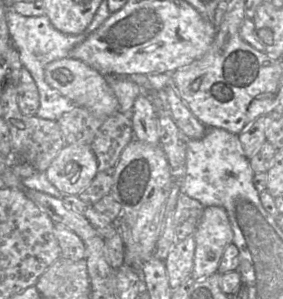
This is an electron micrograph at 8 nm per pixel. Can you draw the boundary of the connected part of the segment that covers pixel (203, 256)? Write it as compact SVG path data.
M205 208L194 233L195 254L191 276L197 281L218 272L226 247L233 241L228 215L224 208Z

